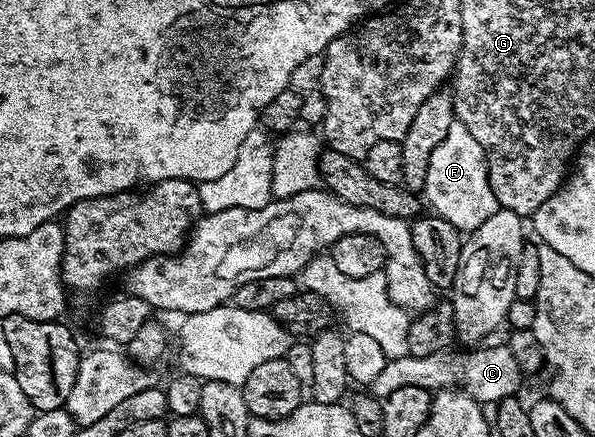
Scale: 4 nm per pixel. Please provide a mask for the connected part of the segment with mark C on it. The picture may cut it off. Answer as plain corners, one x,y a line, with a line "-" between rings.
501,343
491,345
488,349
479,348
483,347
472,348
475,350
467,355
455,353
456,351
444,351
424,357
408,355
388,360
381,375
370,383
370,396
382,399
393,395
393,391
398,391
401,387
425,387
432,391
465,387
466,393
480,403
488,403
487,401
498,403
504,401
506,397
516,396
520,392
519,384
525,380
525,374
519,369
509,345

